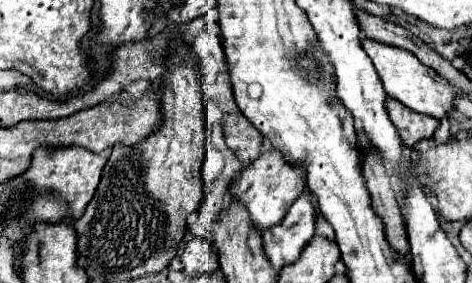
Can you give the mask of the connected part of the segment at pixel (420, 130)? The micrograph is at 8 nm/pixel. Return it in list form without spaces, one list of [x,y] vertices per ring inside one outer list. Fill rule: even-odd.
[[[386,99],[386,111],[390,121],[398,127],[398,133],[404,139],[406,147],[414,147],[418,141],[430,139],[438,127],[438,119],[414,113],[394,99]]]

